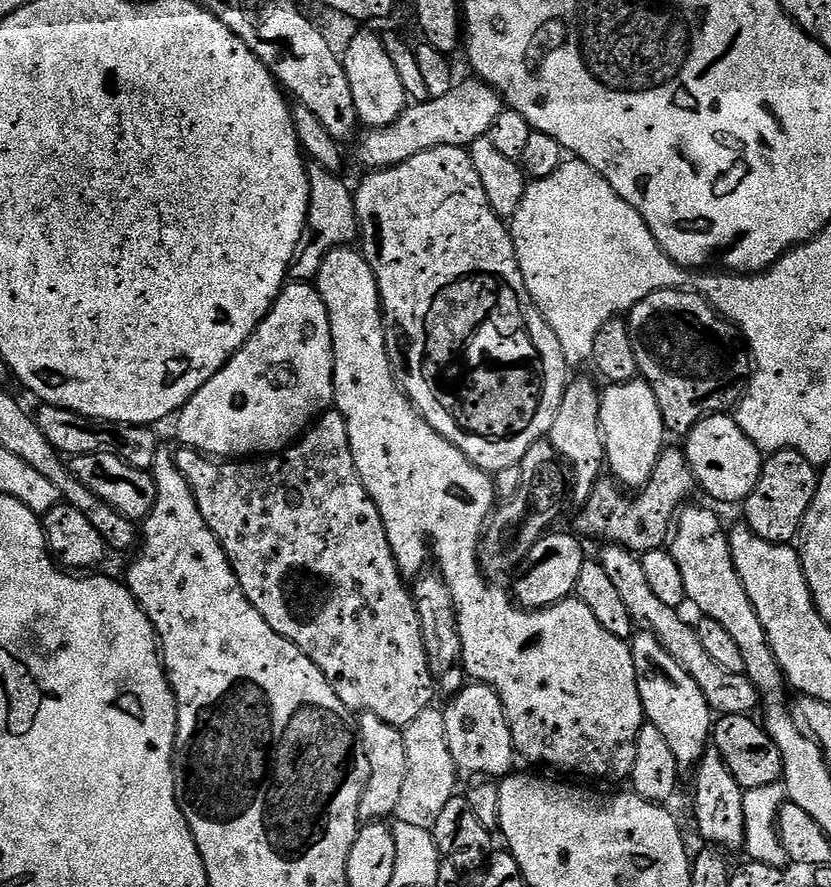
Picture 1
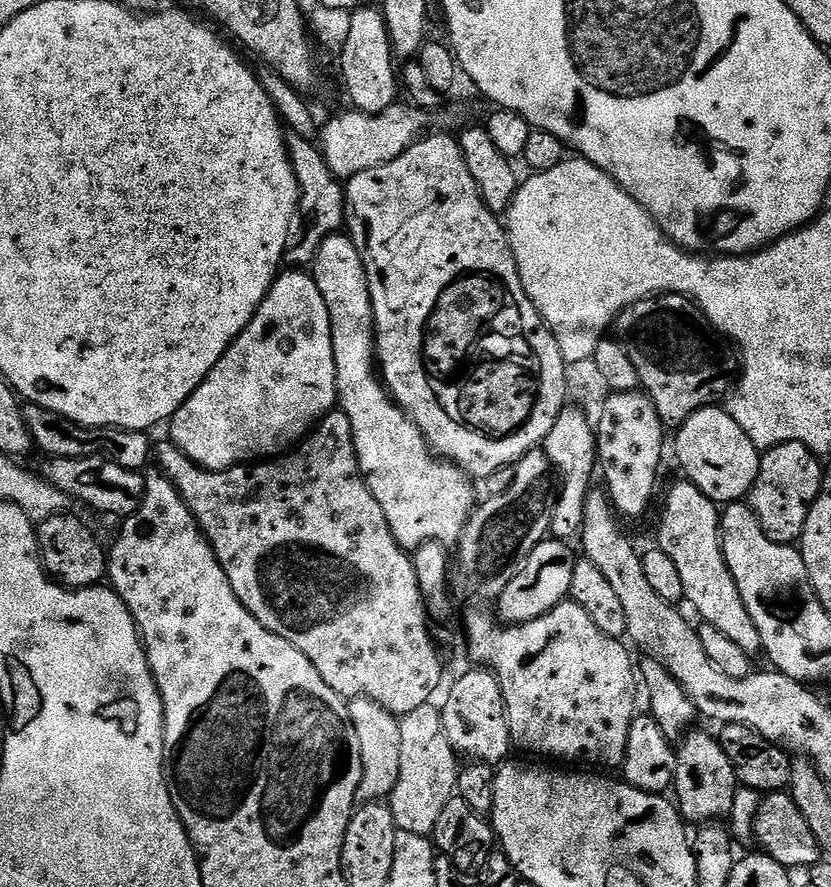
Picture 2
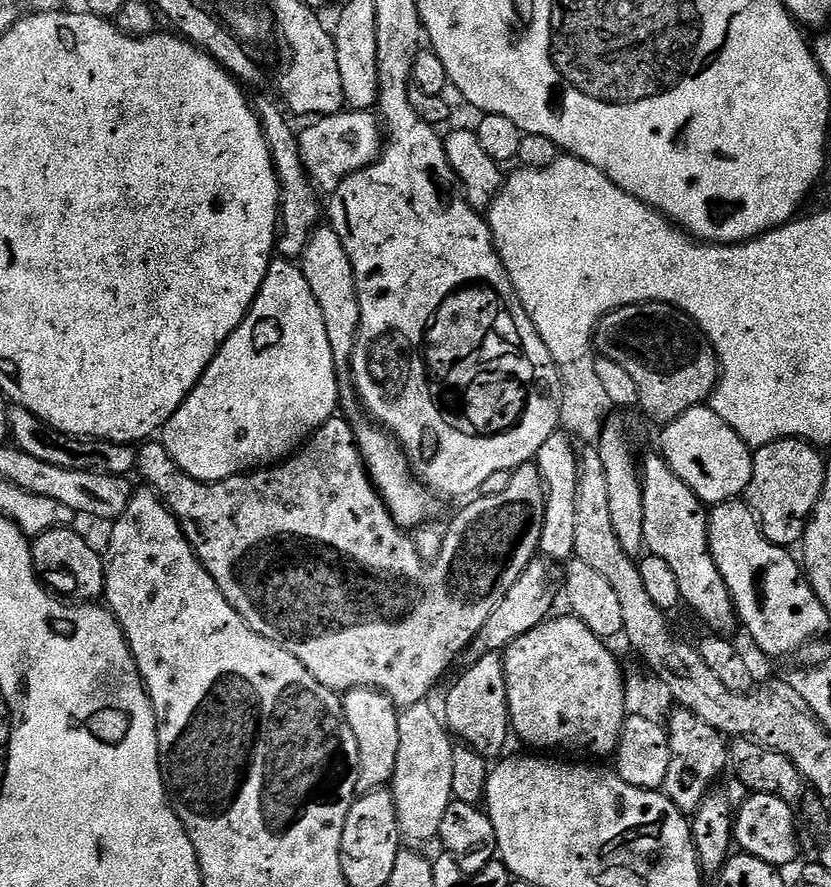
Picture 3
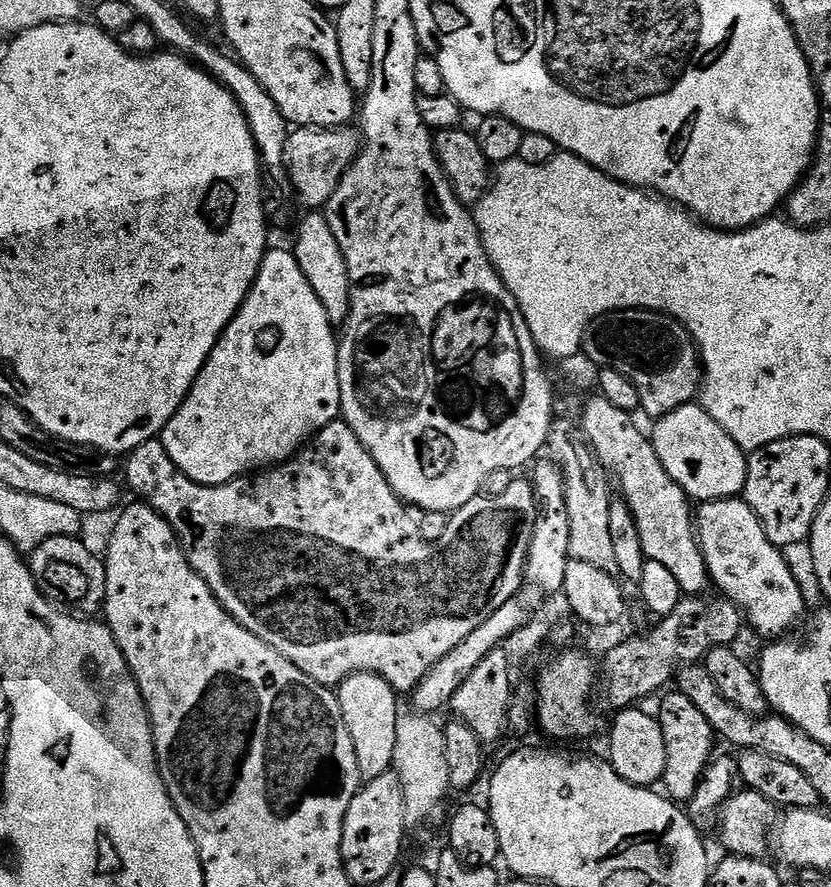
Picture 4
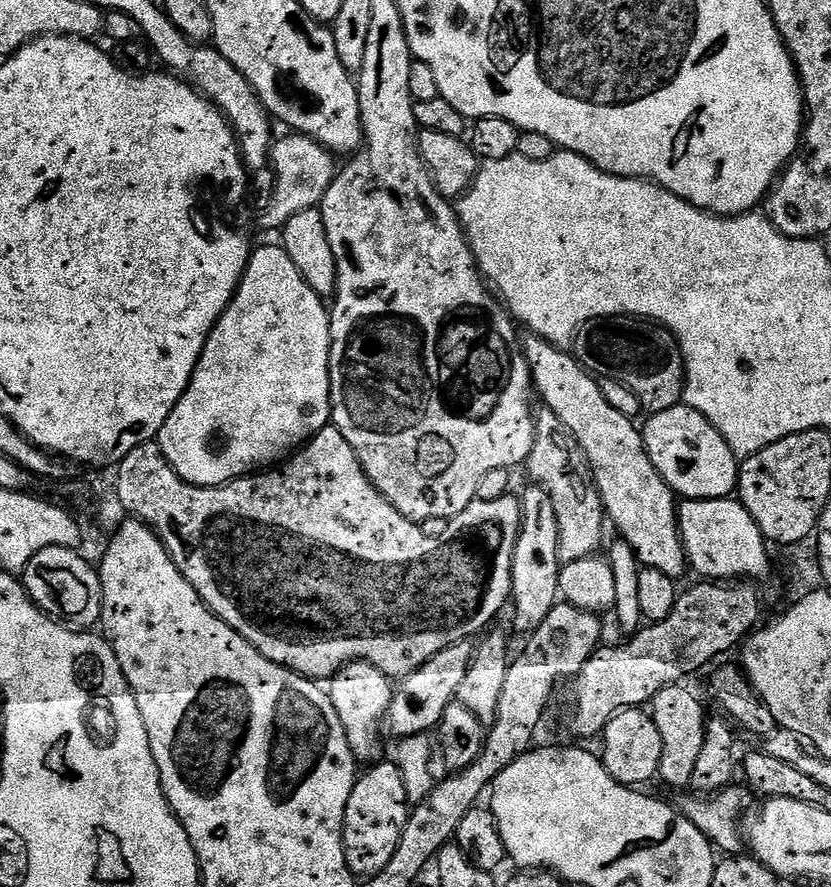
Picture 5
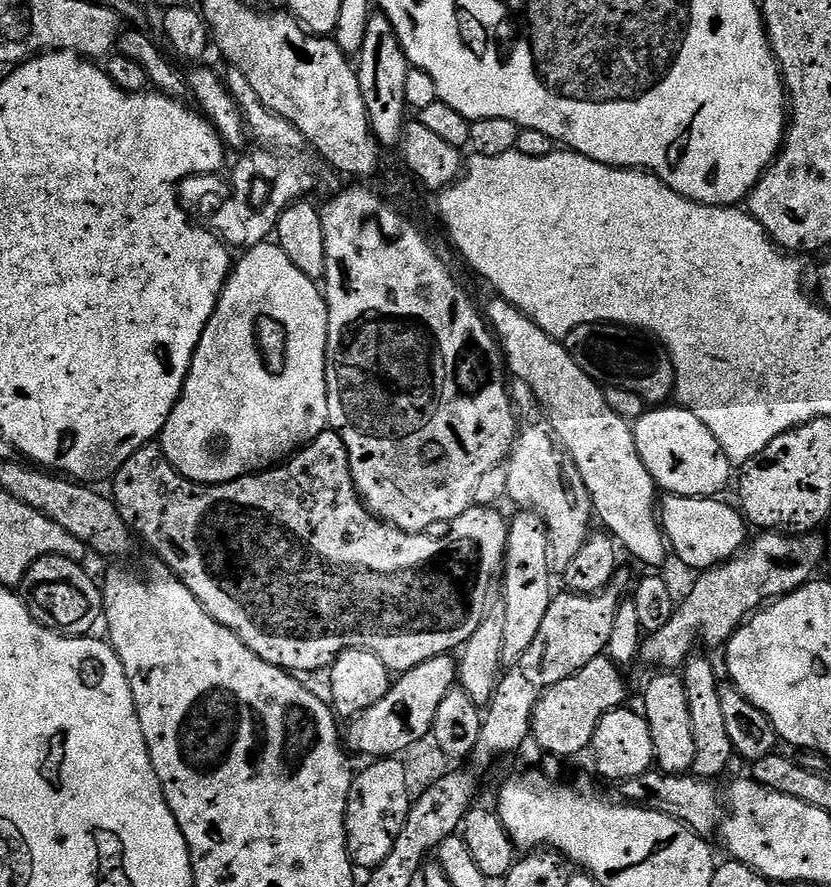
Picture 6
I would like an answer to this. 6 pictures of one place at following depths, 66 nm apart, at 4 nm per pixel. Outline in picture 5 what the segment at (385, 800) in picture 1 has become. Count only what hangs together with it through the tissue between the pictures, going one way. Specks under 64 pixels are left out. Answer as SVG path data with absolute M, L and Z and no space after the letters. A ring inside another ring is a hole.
M345 664L342 671L331 677L326 691L330 702L334 702L334 710L338 710L338 718L342 718L342 730L346 730L350 750L356 755L357 761L364 766L383 761L386 717L392 705L394 691L394 684L389 676L372 664Z

